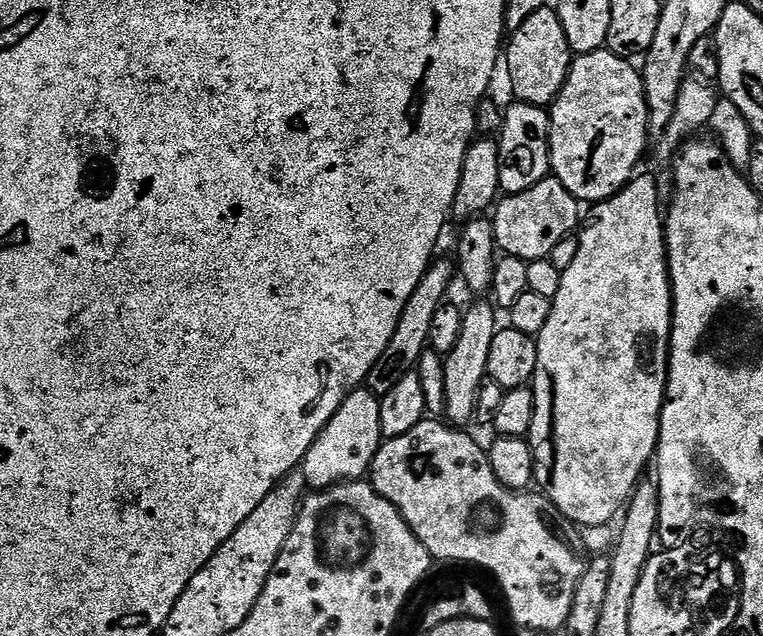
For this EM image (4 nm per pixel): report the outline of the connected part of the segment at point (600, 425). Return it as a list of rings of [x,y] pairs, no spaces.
[[[637,174],[622,191],[615,192],[609,200],[593,203],[591,208],[592,217],[589,218],[588,225],[586,220],[578,232],[578,254],[574,254],[574,262],[570,262],[570,266],[564,271],[562,286],[558,286],[558,294],[551,300],[552,309],[550,318],[546,318],[546,326],[542,326],[539,336],[535,337],[538,366],[530,385],[536,399],[532,432],[552,436],[552,448],[536,446],[532,449],[532,461],[536,463],[535,479],[538,484],[540,480],[539,487],[552,499],[554,506],[558,506],[563,516],[585,529],[596,528],[607,520],[617,519],[618,513],[627,505],[628,497],[636,491],[636,485],[645,475],[644,467],[647,464],[649,467],[658,451],[660,412],[664,408],[664,392],[668,388],[668,357],[672,342],[672,277],[668,275],[666,220],[662,215],[662,204],[660,208],[660,188],[656,185],[655,178]]]

